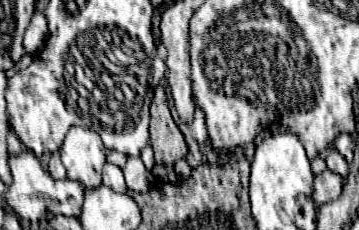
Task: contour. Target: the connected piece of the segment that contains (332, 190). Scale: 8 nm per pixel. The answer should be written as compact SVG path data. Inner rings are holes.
M324 170L320 176L314 176L314 190L312 190L312 202L316 208L320 208L326 202L332 202L338 198L342 190L342 176L332 174L330 170Z

